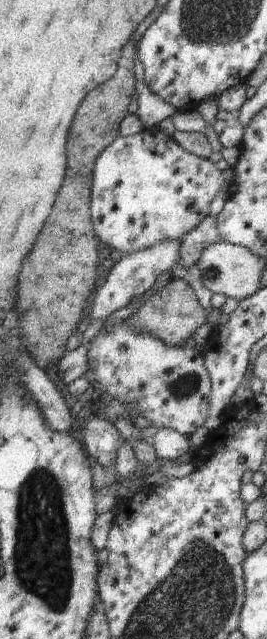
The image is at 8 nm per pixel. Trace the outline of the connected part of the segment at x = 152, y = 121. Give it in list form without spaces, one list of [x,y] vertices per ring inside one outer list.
[[[144,81],[138,82],[136,92],[139,94],[137,114],[146,129],[158,127],[162,120],[166,120],[166,118],[174,116],[176,112],[180,112],[177,107],[165,102],[158,94],[155,94]]]

